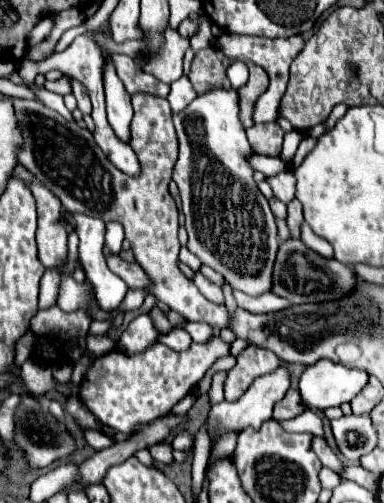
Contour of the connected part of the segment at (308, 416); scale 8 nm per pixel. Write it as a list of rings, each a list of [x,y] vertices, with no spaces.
[[[311,409],[305,410],[301,415],[290,420],[277,421],[285,431],[291,433],[311,433],[324,437],[322,419]]]

